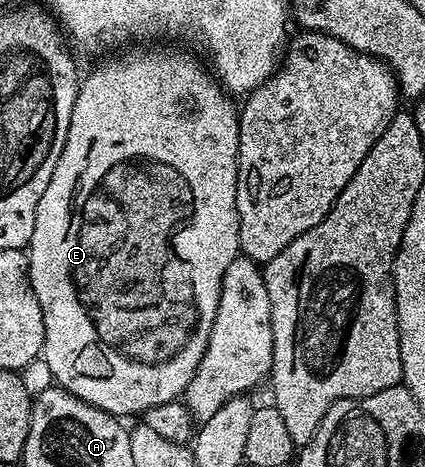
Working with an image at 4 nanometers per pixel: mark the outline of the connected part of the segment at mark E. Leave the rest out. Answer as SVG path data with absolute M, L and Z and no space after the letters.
M132 49L125 51L130 53L122 57L106 56L101 59L106 61L99 62L86 77L84 74L80 78L75 107L71 111L71 127L67 127L67 139L59 163L55 163L51 183L47 183L43 199L39 199L35 231L31 231L27 246L31 287L43 311L43 362L60 388L118 419L126 419L132 413L143 415L151 407L178 400L184 394L209 346L223 275L241 248L237 214L237 152L241 122L238 106L233 106L234 98L204 64L201 66L181 49Z

